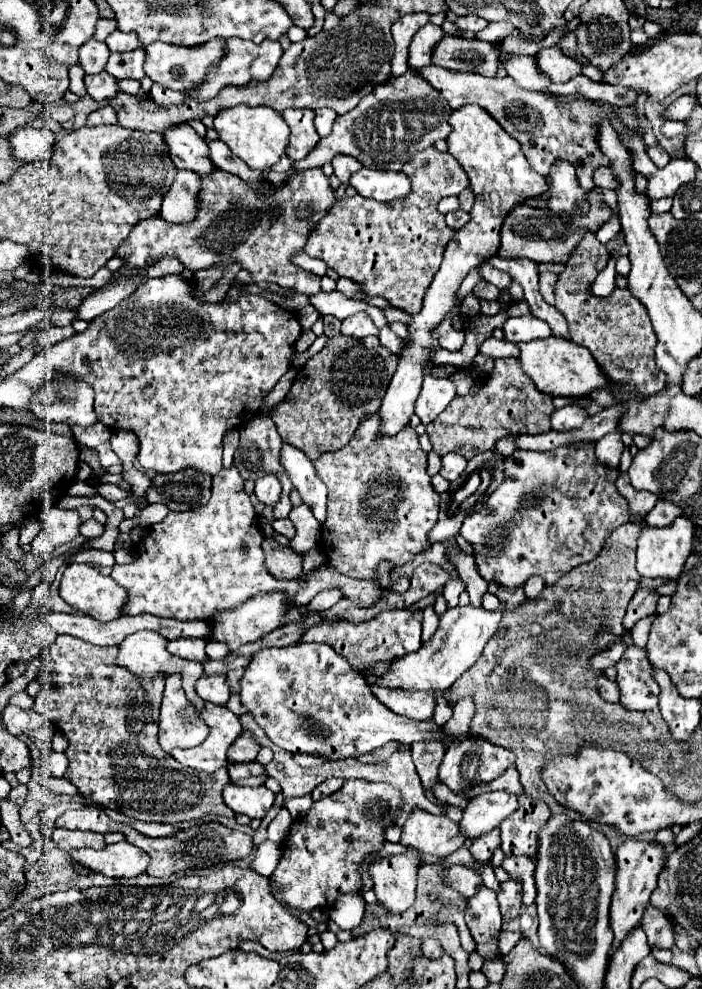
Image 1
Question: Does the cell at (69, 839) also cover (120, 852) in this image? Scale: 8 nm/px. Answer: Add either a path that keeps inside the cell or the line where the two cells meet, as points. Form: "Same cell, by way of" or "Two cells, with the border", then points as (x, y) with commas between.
Two cells, with the border (66, 852), (69, 850), (76, 850), (79, 848), (92, 848), (93, 850), (103, 850), (103, 848), (107, 847), (107, 845)

